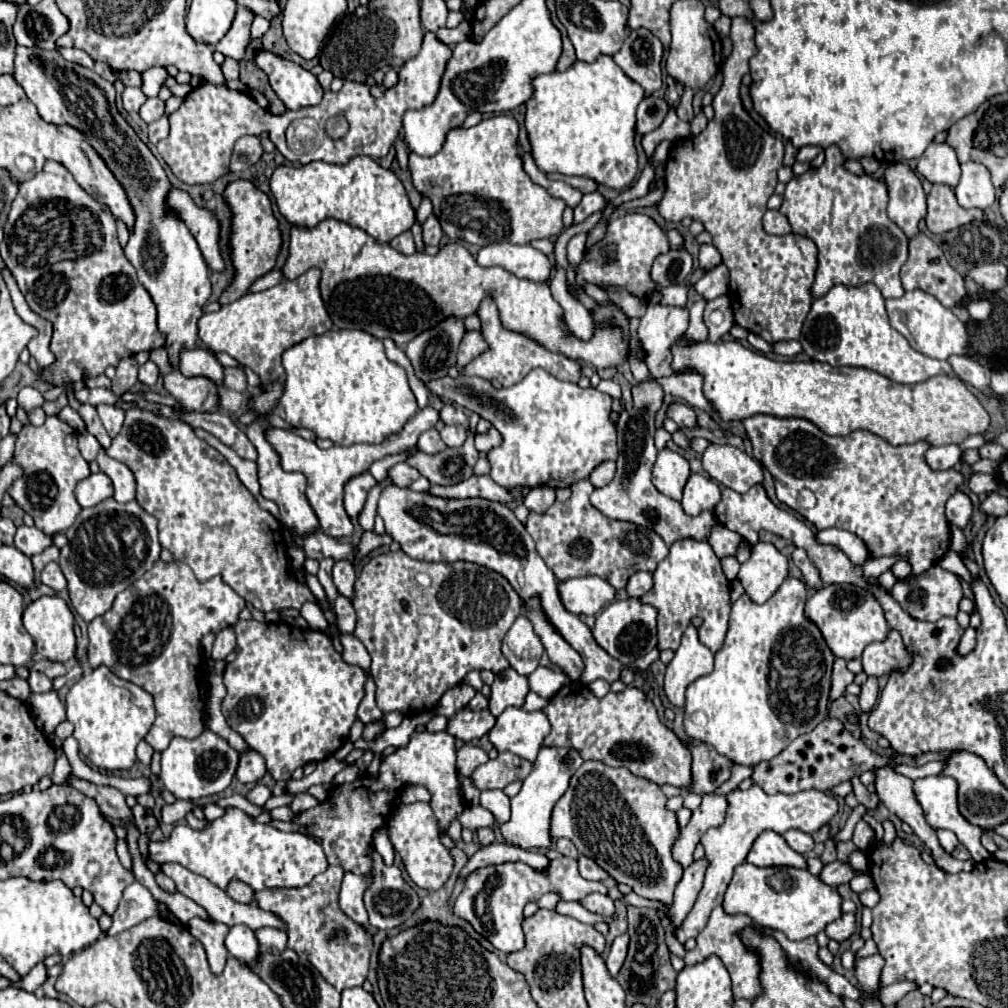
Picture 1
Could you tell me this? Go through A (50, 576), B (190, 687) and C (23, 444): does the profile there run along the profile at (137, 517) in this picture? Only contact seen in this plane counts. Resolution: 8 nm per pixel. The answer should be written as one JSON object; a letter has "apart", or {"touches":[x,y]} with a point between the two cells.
{"A":{"touches":[63,574]},"B":{"touches":[124,589]},"C":{"touches":[73,521]}}

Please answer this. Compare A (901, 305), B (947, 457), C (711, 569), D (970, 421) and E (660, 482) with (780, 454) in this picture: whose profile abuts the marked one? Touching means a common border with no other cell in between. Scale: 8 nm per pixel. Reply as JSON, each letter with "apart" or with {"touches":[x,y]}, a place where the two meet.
{"A":"apart","B":{"touches":[931,467]},"C":"apart","D":{"touches":[840,434]},"E":"apart"}

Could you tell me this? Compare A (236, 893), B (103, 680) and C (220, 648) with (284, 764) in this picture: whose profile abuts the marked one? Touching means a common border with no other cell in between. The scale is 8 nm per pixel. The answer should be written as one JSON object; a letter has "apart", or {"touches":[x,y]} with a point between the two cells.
{"A":"apart","B":"apart","C":{"touches":[235,635]}}

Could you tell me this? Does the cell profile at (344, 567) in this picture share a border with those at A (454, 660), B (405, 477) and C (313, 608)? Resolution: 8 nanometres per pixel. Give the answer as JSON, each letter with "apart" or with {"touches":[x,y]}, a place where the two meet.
{"A":{"touches":[353,588]},"B":"apart","C":"apart"}

